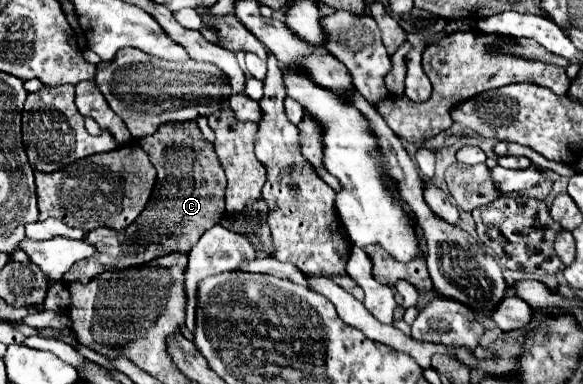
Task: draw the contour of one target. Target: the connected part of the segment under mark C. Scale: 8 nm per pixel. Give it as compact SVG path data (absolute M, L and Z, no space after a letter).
M195 120L171 122L171 124L167 122L165 126L157 128L157 134L151 134L149 138L141 138L139 144L151 156L149 160L155 164L157 170L157 182L149 198L149 204L137 216L137 220L123 230L113 230L105 226L91 230L85 236L85 240L101 248L99 252L101 256L77 262L63 276L63 282L73 282L73 280L87 282L97 274L97 270L105 272L105 270L135 268L165 254L173 254L173 252L187 254L191 246L205 234L205 230L209 230L219 222L225 210L223 196L225 196L227 178L217 160L213 144L205 140Z

